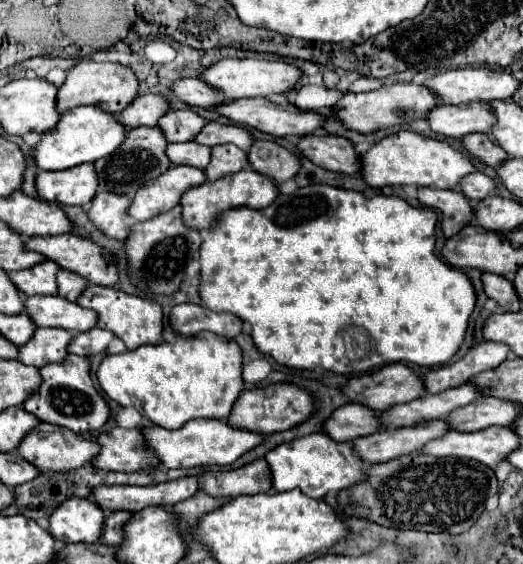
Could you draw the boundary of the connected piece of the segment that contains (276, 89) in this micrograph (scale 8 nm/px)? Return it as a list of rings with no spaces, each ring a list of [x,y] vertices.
[[[224,59],[202,73],[202,79],[212,87],[224,91],[228,99],[244,99],[244,97],[272,97],[286,95],[296,89],[302,71],[296,65],[286,61],[262,61],[262,59]]]

